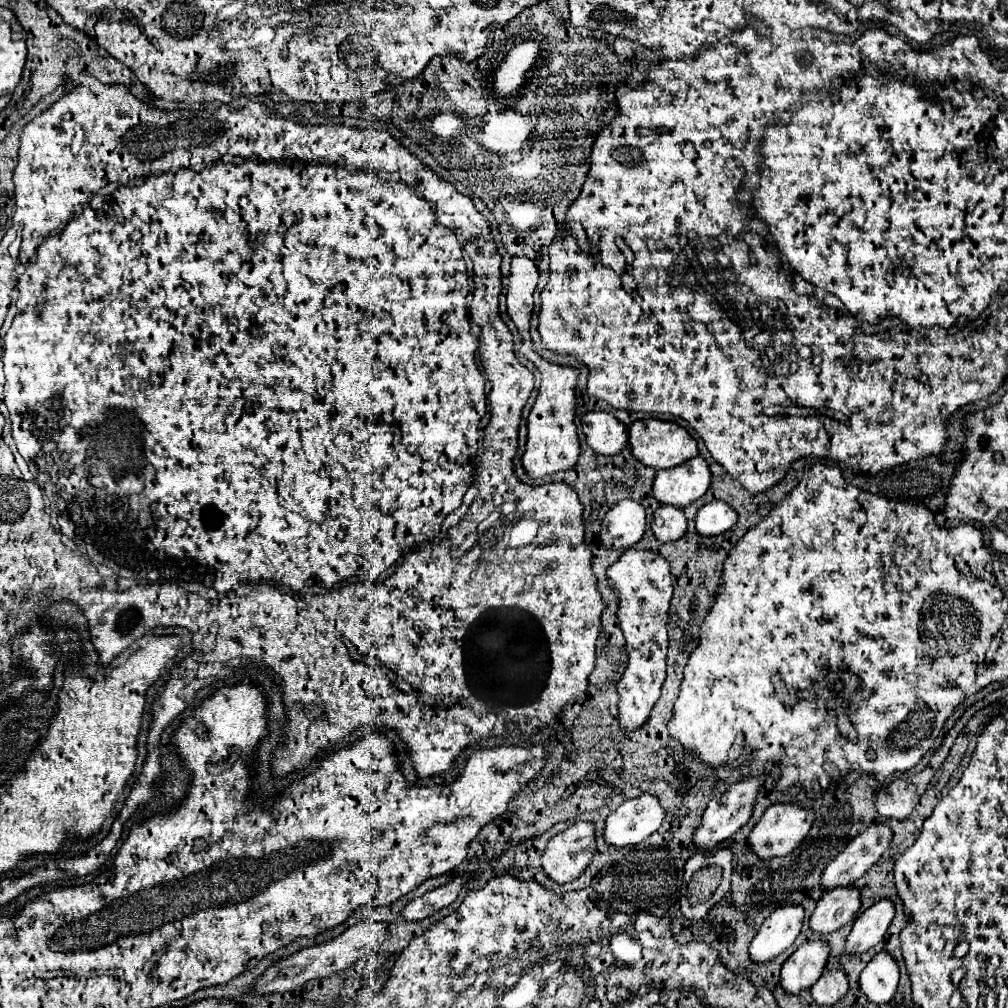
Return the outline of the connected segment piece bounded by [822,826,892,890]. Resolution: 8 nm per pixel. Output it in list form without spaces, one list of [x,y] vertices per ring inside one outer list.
[[[870,826],[858,834],[858,842],[848,844],[822,872],[824,890],[838,886],[852,886],[862,878],[872,864],[888,850],[892,840],[892,830],[886,826]]]

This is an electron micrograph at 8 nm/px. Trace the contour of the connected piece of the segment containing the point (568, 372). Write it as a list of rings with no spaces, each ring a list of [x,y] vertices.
[[[528,334],[522,340],[520,352],[538,366],[542,374],[542,384],[538,388],[536,402],[530,410],[528,416],[528,442],[526,442],[526,452],[522,456],[522,466],[530,478],[540,478],[556,472],[564,472],[576,466],[580,446],[578,446],[578,434],[576,434],[576,424],[574,424],[574,414],[576,414],[576,396],[574,396],[574,386],[578,380],[578,372],[570,366],[558,366],[542,356],[538,356],[528,340]]]

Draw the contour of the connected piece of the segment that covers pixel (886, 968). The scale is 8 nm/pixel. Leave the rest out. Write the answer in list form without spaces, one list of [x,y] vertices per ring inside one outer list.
[[[878,952],[860,974],[860,992],[874,1004],[888,1004],[898,986],[898,964],[888,952]]]

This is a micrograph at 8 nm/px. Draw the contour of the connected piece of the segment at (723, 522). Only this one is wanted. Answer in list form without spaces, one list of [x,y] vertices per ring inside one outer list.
[[[712,500],[698,510],[694,524],[700,536],[716,536],[736,524],[736,512],[724,500]]]

